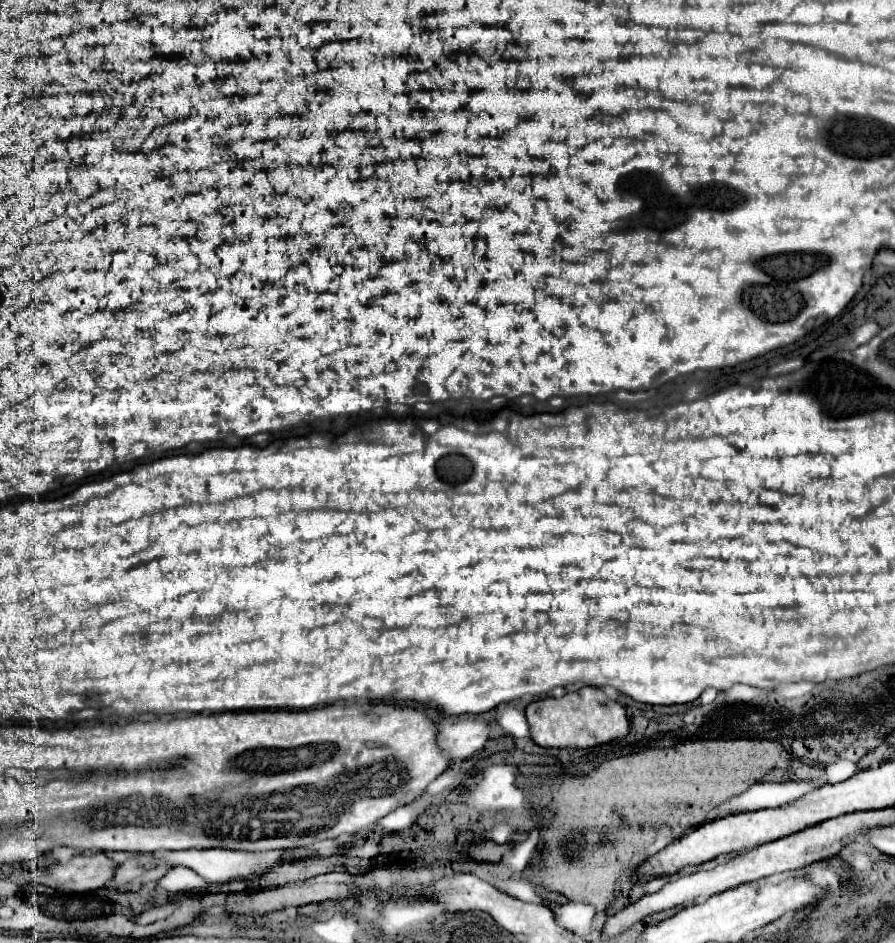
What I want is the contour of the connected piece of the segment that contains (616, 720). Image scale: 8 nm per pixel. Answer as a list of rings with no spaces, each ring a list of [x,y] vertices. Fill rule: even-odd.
[[[583,686],[577,692],[569,692],[559,700],[543,698],[531,702],[525,714],[531,726],[531,738],[545,748],[583,750],[589,748],[589,744],[599,746],[617,738],[625,738],[631,730],[631,722],[627,718],[625,708],[619,702],[609,700],[601,688],[589,688],[589,686]]]

